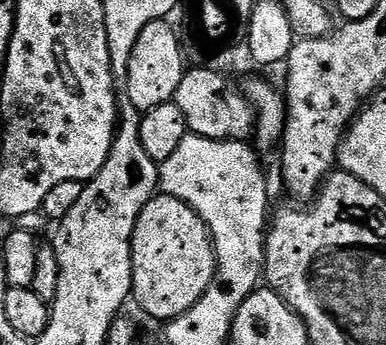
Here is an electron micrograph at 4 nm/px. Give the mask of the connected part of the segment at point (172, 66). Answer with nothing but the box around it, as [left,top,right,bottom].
[127,20,186,112]

